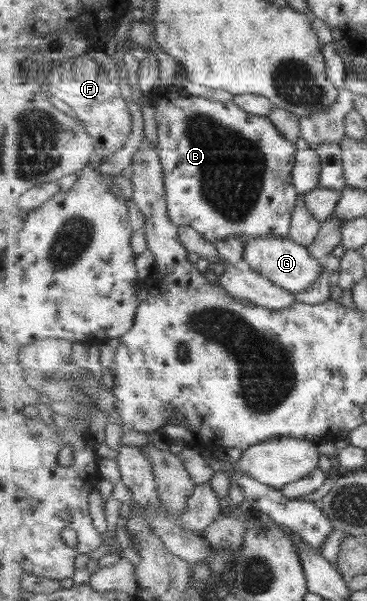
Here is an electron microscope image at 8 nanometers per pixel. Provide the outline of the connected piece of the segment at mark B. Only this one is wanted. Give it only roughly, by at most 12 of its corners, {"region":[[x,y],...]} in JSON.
{"region":[[150,94],[173,223],[289,238],[298,148],[269,117]]}

